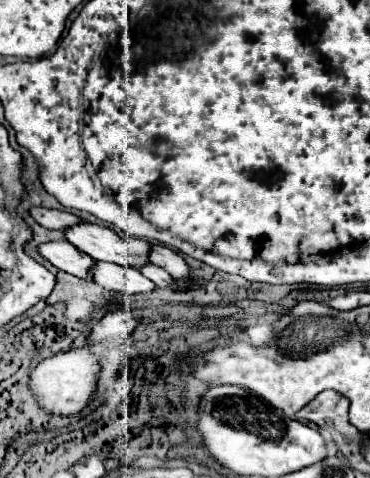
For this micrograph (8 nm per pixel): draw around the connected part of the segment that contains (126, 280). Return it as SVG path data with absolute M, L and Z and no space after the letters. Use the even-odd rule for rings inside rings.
M97 262L97 264L99 268L95 268L93 280L109 292L135 296L135 294L145 294L157 288L149 278L145 278L135 268L123 268L119 264L107 264L107 262Z

